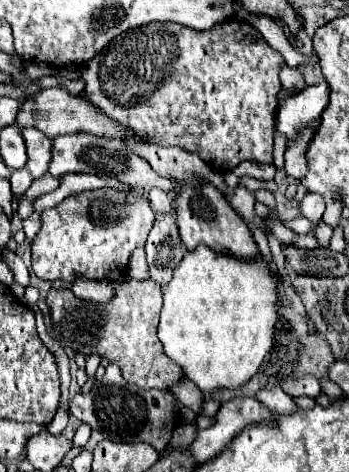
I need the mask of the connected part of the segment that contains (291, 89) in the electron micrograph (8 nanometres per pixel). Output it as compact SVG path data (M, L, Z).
M283 65L281 73L279 73L279 79L281 79L283 91L287 91L291 95L295 95L295 93L299 93L299 91L303 91L307 87L307 83L305 83L305 79L303 79L303 75L301 75L301 71L297 67Z

